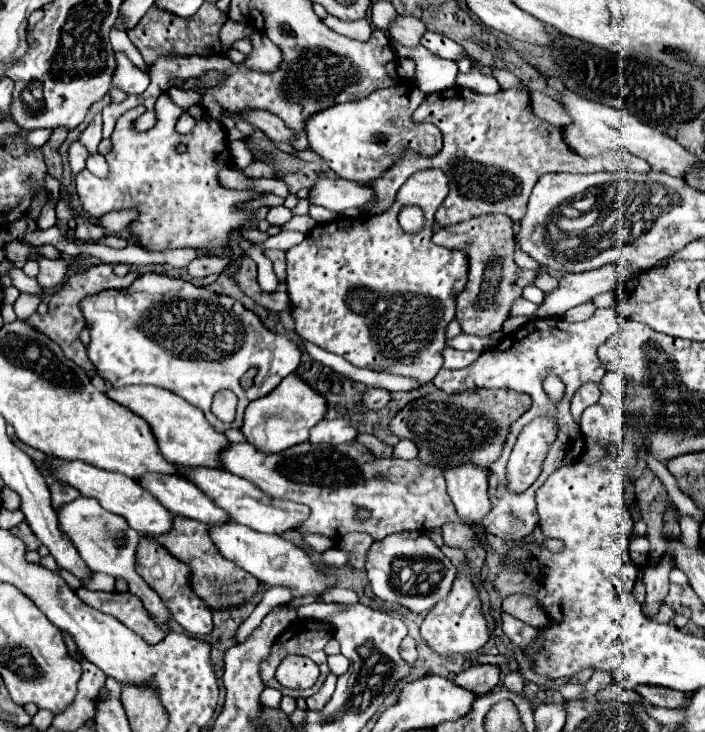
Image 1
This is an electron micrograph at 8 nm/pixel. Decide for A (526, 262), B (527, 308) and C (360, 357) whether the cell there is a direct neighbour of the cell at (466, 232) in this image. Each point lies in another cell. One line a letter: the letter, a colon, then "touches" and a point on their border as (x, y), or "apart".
A: touches (518, 265)
B: touches (513, 303)
C: touches (467, 271)

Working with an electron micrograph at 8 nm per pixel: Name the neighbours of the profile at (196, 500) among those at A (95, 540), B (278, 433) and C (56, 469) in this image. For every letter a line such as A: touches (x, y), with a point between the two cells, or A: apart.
A: apart
B: apart
C: touches (156, 497)

